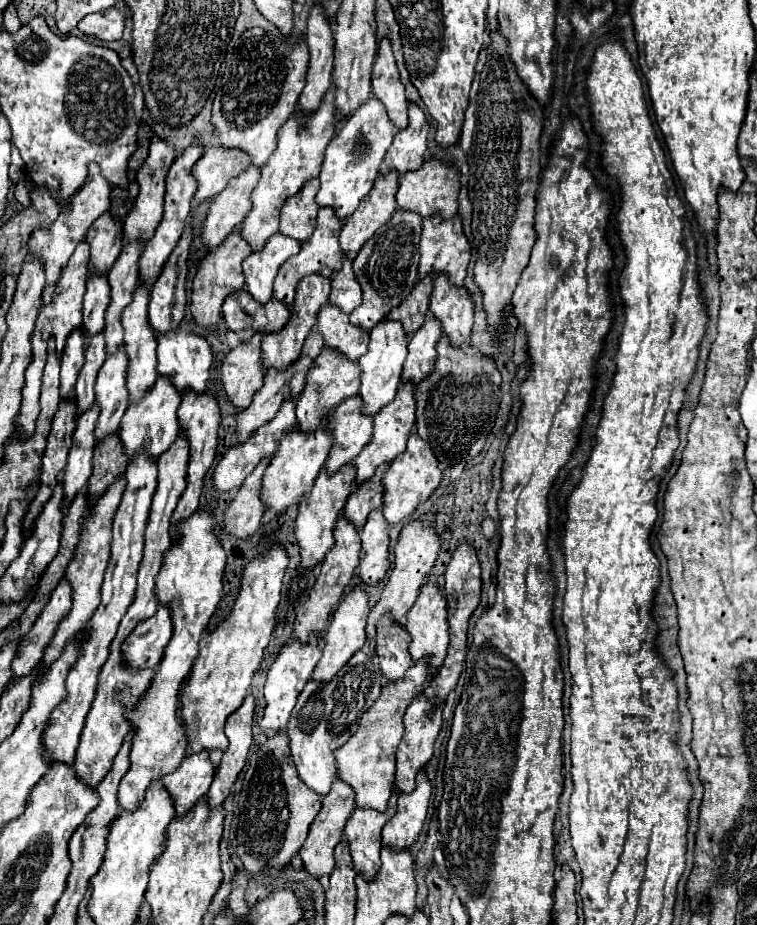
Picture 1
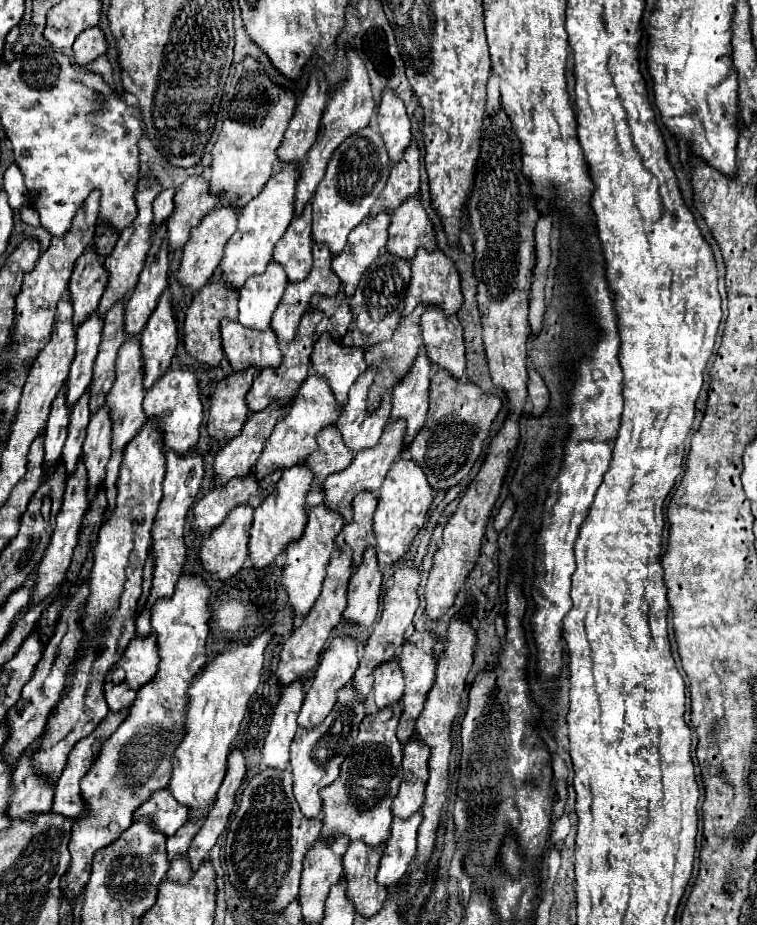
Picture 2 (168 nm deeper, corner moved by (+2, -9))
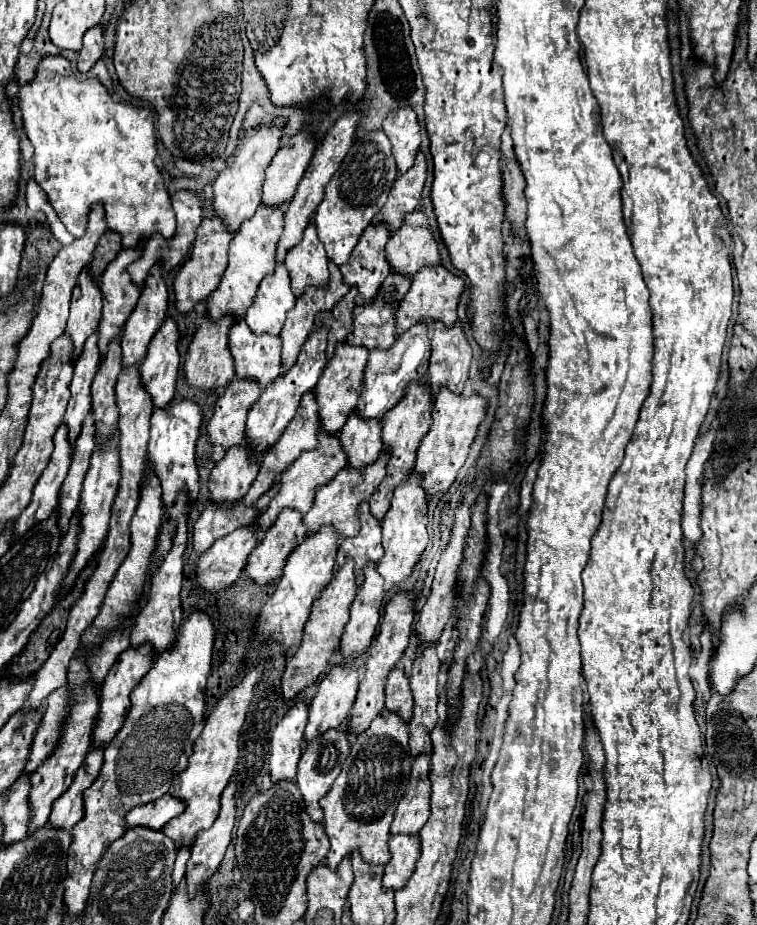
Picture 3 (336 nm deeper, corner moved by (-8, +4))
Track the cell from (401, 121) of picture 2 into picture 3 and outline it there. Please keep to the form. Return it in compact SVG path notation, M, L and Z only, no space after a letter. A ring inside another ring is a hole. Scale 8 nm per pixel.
M410 106L402 110L392 110L386 116L382 128L392 142L392 154L398 170L406 172L414 164L420 146L420 124L414 110L410 110Z

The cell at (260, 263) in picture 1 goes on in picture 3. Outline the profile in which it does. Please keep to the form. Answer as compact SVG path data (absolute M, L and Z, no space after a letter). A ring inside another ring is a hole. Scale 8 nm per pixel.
M284 264L276 266L276 272L260 282L258 294L246 310L244 320L256 334L278 336L284 326L286 312L294 306L294 302L296 296L290 290L290 274Z

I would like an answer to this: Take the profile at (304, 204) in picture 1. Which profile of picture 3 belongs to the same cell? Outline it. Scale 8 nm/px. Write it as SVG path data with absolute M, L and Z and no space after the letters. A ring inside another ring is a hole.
M310 218L308 228L304 230L302 242L286 254L286 268L290 272L292 290L296 296L304 292L306 286L326 286L328 282L328 258L326 250L322 250L322 242L318 242L314 220Z

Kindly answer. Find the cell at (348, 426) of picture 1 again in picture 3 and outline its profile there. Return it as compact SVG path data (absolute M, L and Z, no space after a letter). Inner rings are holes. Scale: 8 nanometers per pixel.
M320 430L320 434L318 434L318 446L316 446L314 450L302 452L300 458L298 458L292 466L288 466L288 468L284 470L284 474L280 476L280 490L278 490L278 494L272 498L272 502L268 504L266 512L264 512L262 518L260 518L260 522L258 522L258 524L260 524L260 530L264 532L264 530L276 520L278 512L280 512L282 508L286 508L286 506L296 508L296 510L300 510L302 514L306 514L306 512L310 510L312 502L314 502L316 488L322 486L322 484L328 484L328 482L336 476L336 472L342 470L344 466L346 466L346 454L344 454L344 450L342 450L342 444L338 442L338 436L326 434L326 430Z

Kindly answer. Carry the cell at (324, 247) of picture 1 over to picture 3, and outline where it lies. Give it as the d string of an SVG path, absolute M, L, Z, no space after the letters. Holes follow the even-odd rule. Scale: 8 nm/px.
M328 262L330 270L330 282L324 288L314 288L306 290L306 294L296 298L296 304L292 310L286 314L286 324L280 332L282 338L282 370L286 372L294 360L300 354L302 344L306 342L308 334L314 328L314 318L320 310L330 310L348 290L338 266L334 262Z

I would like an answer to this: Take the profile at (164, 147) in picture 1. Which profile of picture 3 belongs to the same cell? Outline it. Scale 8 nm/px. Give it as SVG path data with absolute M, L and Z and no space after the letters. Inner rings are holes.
M142 244L138 248L120 250L118 256L108 264L108 268L102 274L102 280L100 280L102 286L100 288L102 288L102 294L104 294L104 310L102 310L102 320L100 320L100 326L98 326L98 348L102 350L102 354L106 354L108 342L114 340L120 334L124 322L128 320L130 312L134 310L134 306L138 302L138 296L142 292L142 286L134 284L132 278L130 278L130 274L126 272L126 268L140 258L140 252L142 252Z

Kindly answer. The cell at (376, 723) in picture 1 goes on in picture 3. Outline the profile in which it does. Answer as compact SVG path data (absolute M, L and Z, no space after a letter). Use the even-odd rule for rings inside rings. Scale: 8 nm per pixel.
M384 710L368 730L356 736L340 776L320 802L324 808L326 834L330 838L330 852L326 856L330 868L336 868L338 862L354 850L360 850L366 862L386 864L390 860L390 824L394 810L406 792L412 762L414 756L408 750L408 722L394 712Z

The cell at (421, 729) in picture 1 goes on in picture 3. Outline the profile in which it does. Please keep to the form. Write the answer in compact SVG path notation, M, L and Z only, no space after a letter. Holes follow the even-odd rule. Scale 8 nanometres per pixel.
M420 754L414 760L412 774L408 778L408 790L402 796L394 822L392 822L392 832L394 834L410 834L410 832L420 832L420 828L426 824L430 816L430 754Z

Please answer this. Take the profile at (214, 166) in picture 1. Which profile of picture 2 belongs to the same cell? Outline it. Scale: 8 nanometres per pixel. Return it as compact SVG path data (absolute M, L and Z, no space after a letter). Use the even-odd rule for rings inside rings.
M194 175L186 179L174 195L174 213L166 223L162 223L168 231L168 251L174 253L182 249L188 241L192 227L196 227L204 215L218 207L218 199L210 195L208 183Z

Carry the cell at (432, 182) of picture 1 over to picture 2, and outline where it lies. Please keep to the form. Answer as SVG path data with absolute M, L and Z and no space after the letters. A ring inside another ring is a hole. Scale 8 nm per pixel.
M412 197L400 211L392 211L386 251L394 257L412 261L418 249L434 251L436 235L420 199Z

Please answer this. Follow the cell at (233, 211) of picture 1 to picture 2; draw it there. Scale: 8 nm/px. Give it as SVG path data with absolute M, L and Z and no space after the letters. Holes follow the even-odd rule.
M216 207L212 213L208 213L198 227L192 229L190 233L190 239L188 243L184 245L184 257L182 257L182 263L176 271L176 279L182 287L190 289L192 293L200 291L216 273L218 265L220 265L220 259L222 259L222 251L224 251L224 245L228 243L230 235L236 231L238 227L238 213L232 211L232 207Z

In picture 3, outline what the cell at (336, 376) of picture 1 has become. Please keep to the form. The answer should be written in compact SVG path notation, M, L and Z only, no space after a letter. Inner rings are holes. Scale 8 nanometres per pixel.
M314 392L304 394L302 402L298 406L298 414L294 418L294 422L290 422L290 426L286 426L286 434L282 434L282 442L278 442L278 446L272 446L266 452L266 458L262 458L260 462L260 472L256 476L256 480L252 482L250 490L244 496L246 504L254 504L260 494L264 494L274 482L276 478L304 452L304 450L312 450L314 446L318 446L318 432L320 432L320 422L318 422L318 402L314 402Z

